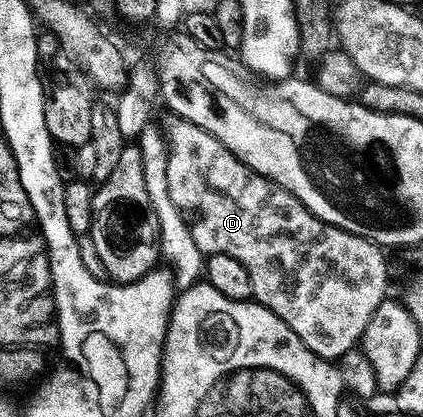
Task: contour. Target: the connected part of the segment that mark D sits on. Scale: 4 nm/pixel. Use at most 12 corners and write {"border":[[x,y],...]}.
{"border":[[169,132],[204,257],[338,362],[388,299],[380,245],[317,218],[213,134]]}

